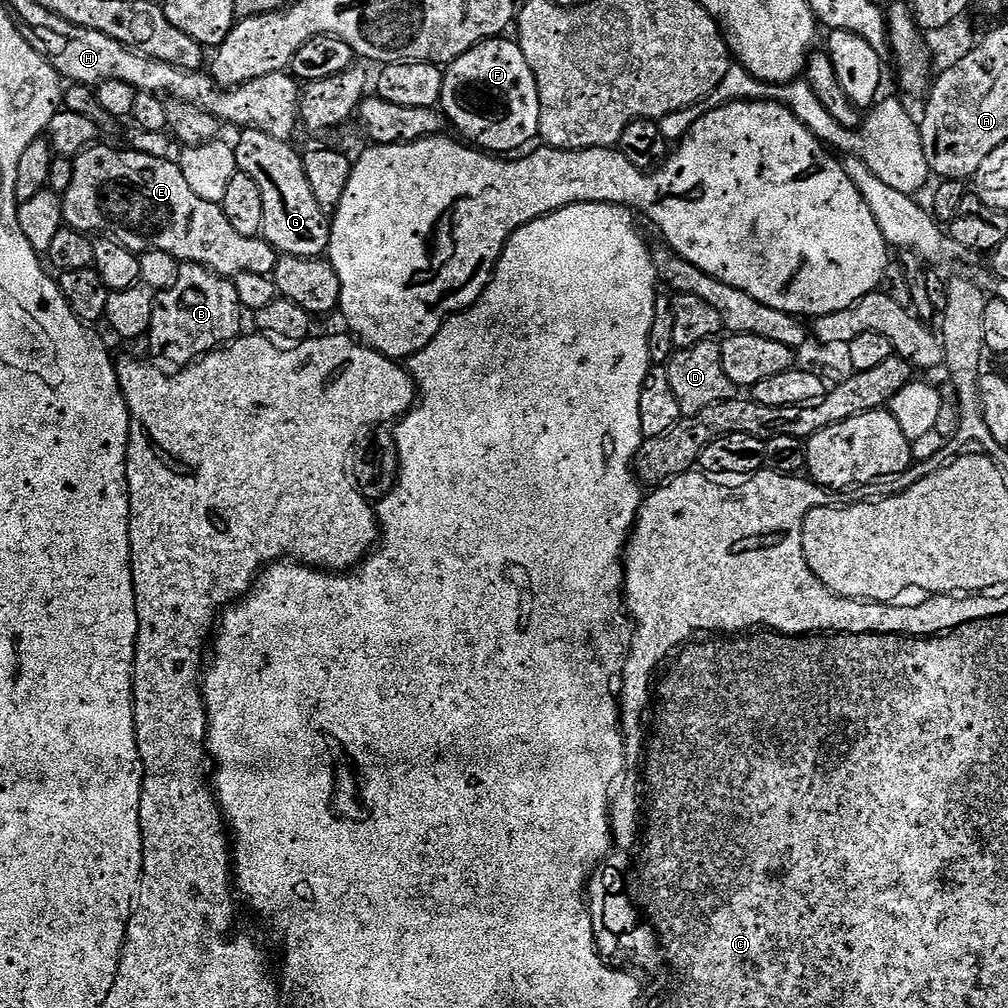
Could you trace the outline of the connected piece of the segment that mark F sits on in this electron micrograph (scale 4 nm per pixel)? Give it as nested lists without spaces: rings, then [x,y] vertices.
[[[508,39],[483,40],[443,69],[439,107],[447,123],[453,124],[469,145],[489,154],[519,153],[540,134],[538,82],[519,43]]]

